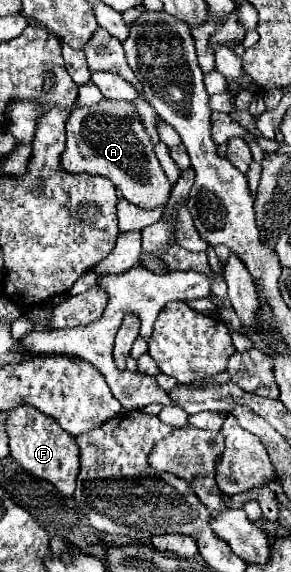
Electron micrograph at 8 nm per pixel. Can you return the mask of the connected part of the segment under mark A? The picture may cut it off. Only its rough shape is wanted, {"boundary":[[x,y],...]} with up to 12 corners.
{"boundary":[[132,101],[66,121],[60,169],[106,177],[126,201],[172,191]]}

